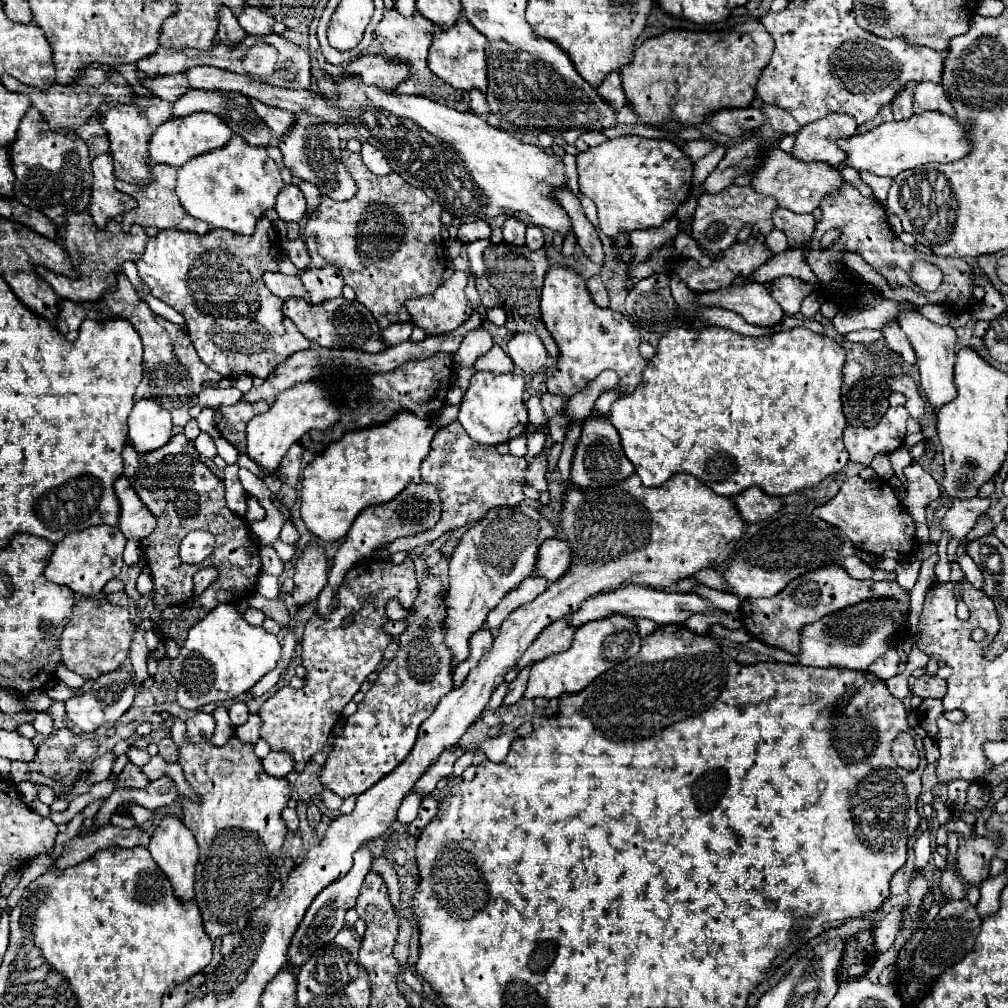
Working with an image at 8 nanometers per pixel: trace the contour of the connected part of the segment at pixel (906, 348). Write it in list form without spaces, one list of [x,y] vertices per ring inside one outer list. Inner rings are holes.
[[[896,320],[888,322],[880,332],[884,334],[884,340],[886,340],[886,346],[888,346],[888,348],[894,348],[908,364],[914,364],[914,362],[916,362],[914,350],[912,350],[912,346],[910,346],[908,338],[904,338],[904,332],[900,330],[900,326],[898,326]]]

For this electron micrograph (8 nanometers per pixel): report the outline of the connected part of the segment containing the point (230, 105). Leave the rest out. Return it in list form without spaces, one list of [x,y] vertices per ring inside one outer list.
[[[190,88],[186,90],[176,102],[172,102],[172,112],[174,116],[188,116],[194,112],[212,112],[216,116],[220,116],[222,120],[228,122],[230,130],[236,134],[242,134],[248,144],[258,144],[258,146],[270,146],[272,140],[272,132],[268,130],[268,126],[264,126],[264,122],[260,120],[260,116],[252,110],[250,102],[246,96],[232,92],[230,96],[224,90],[198,90],[198,88]]]

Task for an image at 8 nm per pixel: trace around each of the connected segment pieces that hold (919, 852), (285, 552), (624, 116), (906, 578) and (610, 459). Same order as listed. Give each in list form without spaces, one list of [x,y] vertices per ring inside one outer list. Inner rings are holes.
[[[928,826],[914,840],[914,870],[926,868],[932,852],[934,852],[934,848],[932,848],[932,828]]]
[[[276,540],[274,544],[272,544],[272,548],[278,552],[278,556],[280,556],[280,560],[282,560],[282,564],[286,564],[288,560],[292,560],[292,556],[296,554],[296,550],[294,550],[294,546],[292,544],[284,544],[282,540]]]
[[[628,103],[625,104],[617,113],[617,120],[619,123],[623,123],[623,124],[638,123],[638,118],[634,113],[634,111],[632,110],[631,105],[629,105]]]
[[[910,558],[910,560],[902,560],[898,562],[898,568],[896,568],[896,582],[900,584],[902,590],[910,592],[918,580],[918,570],[920,570],[920,562],[916,558]]]
[[[590,414],[584,420],[582,436],[578,440],[578,446],[572,458],[572,468],[570,468],[572,484],[574,486],[608,486],[612,482],[618,482],[620,478],[626,478],[632,472],[634,472],[634,466],[622,450],[618,430],[612,426],[612,422],[606,416]]]

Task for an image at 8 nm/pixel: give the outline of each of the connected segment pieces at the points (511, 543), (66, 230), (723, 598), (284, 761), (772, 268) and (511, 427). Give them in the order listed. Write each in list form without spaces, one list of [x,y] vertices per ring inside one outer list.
[[[530,506],[492,508],[480,522],[464,532],[450,558],[450,588],[446,594],[446,644],[454,652],[454,664],[468,658],[468,638],[480,630],[488,612],[518,584],[534,574],[540,542],[554,536],[552,524]]]
[[[68,212],[66,222],[58,226],[58,238],[62,240],[64,250],[68,252],[74,272],[78,274],[76,278],[66,278],[64,274],[56,274],[52,270],[36,270],[60,298],[68,298],[72,302],[86,302],[86,300],[98,300],[104,290],[112,288],[116,284],[114,276],[120,270],[120,264],[124,260],[136,262],[148,242],[148,234],[142,226],[132,226],[132,232],[126,234],[122,232],[122,226],[118,220],[110,220],[104,228],[98,228],[94,224],[92,216],[88,212]]]
[[[694,577],[689,580],[695,584],[694,592],[709,599],[718,609],[731,614],[740,613],[741,601],[734,594],[711,589],[700,582],[698,583]]]
[[[278,750],[278,752],[270,752],[264,760],[264,770],[268,770],[268,774],[272,776],[288,776],[292,770],[294,770],[294,760],[292,760],[292,754],[290,752],[284,752],[284,750]]]
[[[788,250],[788,252],[782,252],[782,254],[772,256],[758,270],[754,270],[748,276],[748,280],[750,282],[766,284],[770,278],[776,278],[776,276],[798,276],[798,278],[804,278],[804,282],[808,282],[814,290],[820,290],[820,292],[824,290],[824,286],[820,284],[818,276],[804,262],[802,250]]]
[[[476,372],[470,378],[470,386],[464,392],[458,420],[472,440],[480,444],[500,444],[524,434],[528,426],[528,414],[522,400],[526,380],[522,374],[494,374],[494,372]]]

